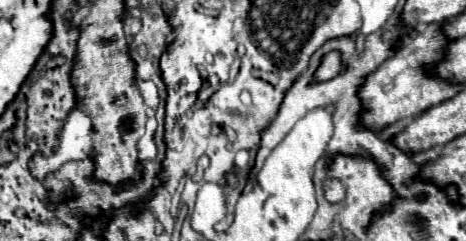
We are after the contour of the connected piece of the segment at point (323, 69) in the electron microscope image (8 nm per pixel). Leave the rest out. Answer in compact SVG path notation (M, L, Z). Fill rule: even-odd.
M337 51L325 55L319 71L317 71L317 79L331 79L333 75L337 75L337 71L341 71L341 57L337 55Z

